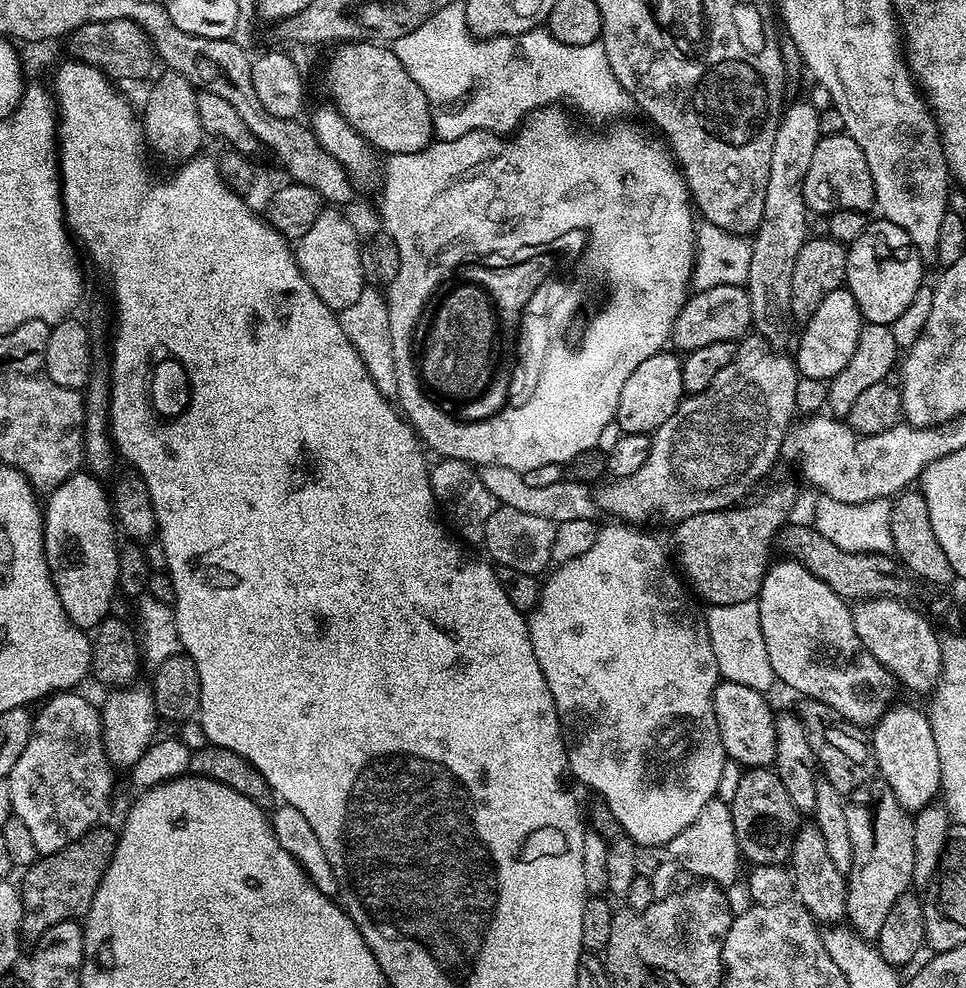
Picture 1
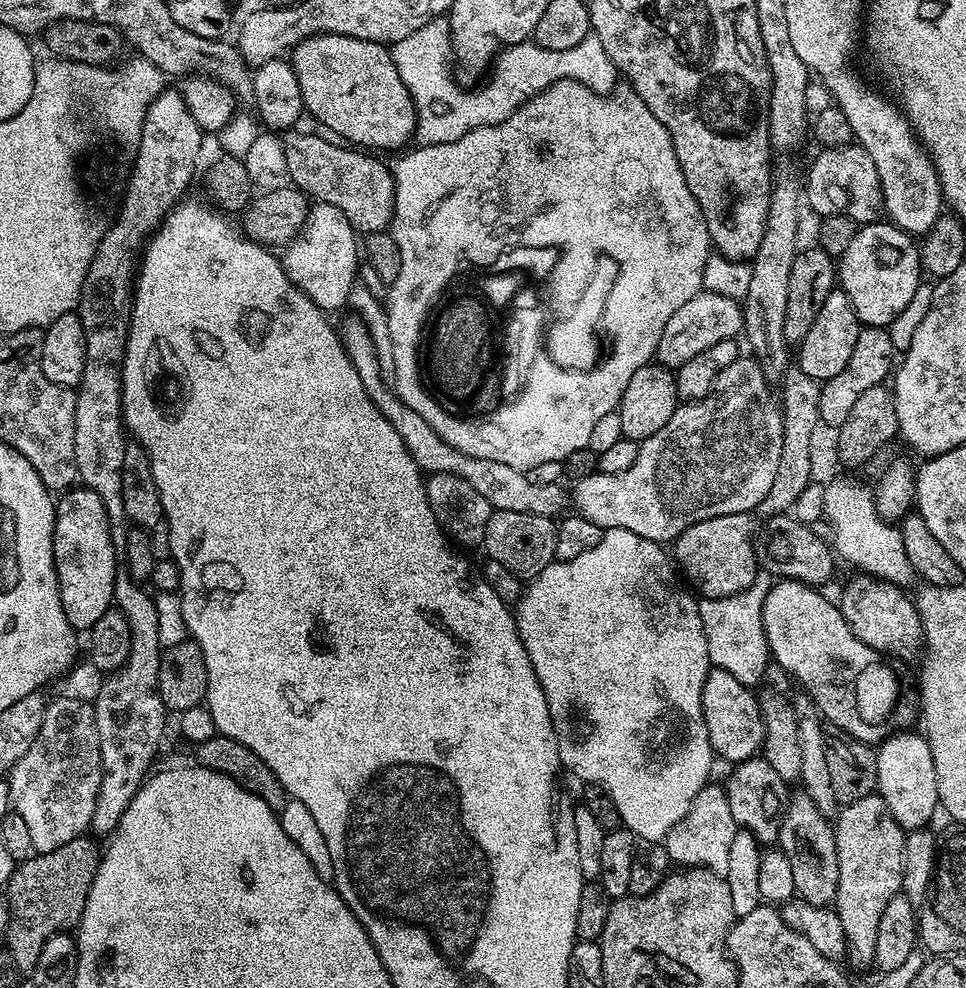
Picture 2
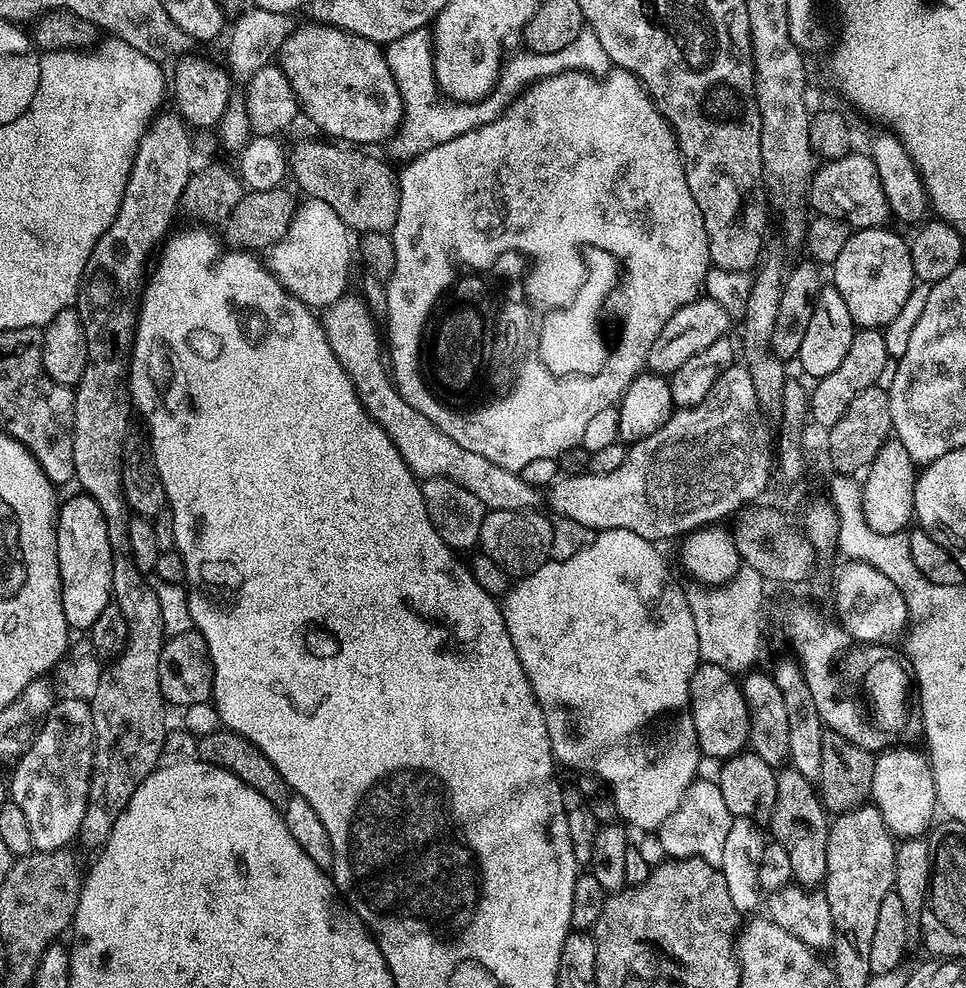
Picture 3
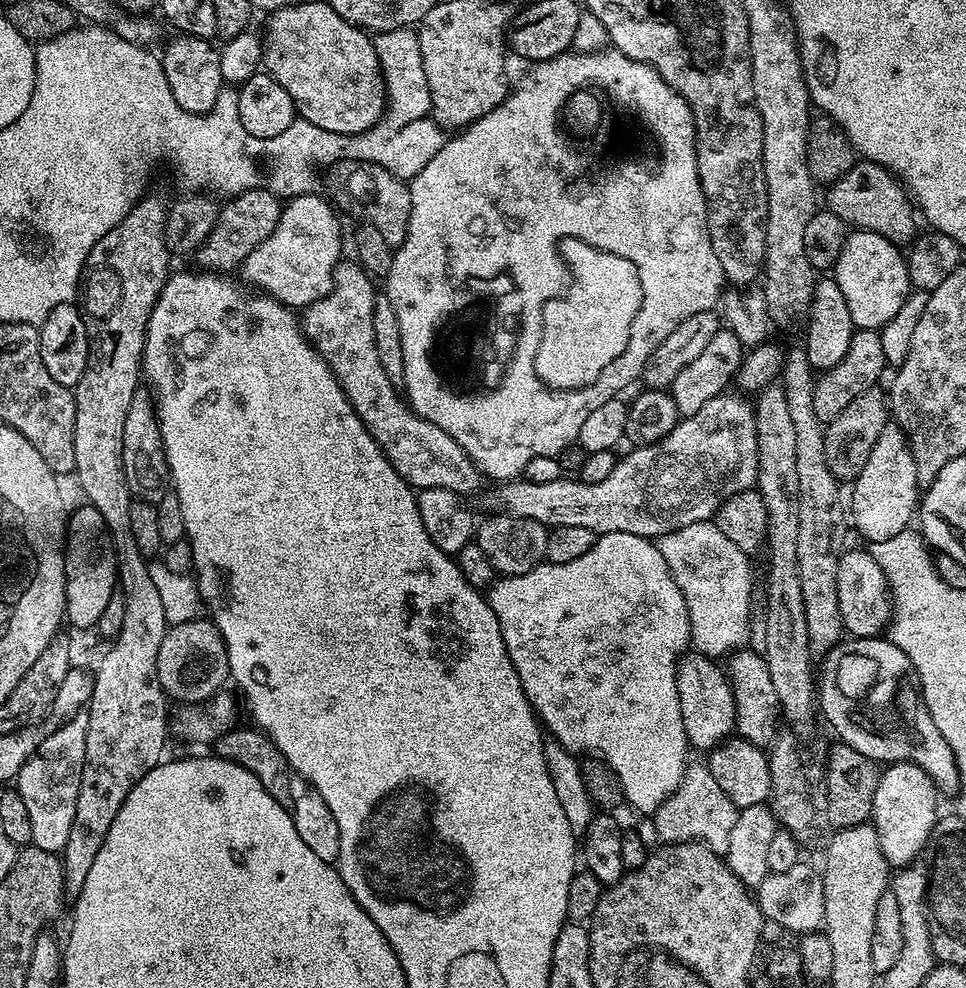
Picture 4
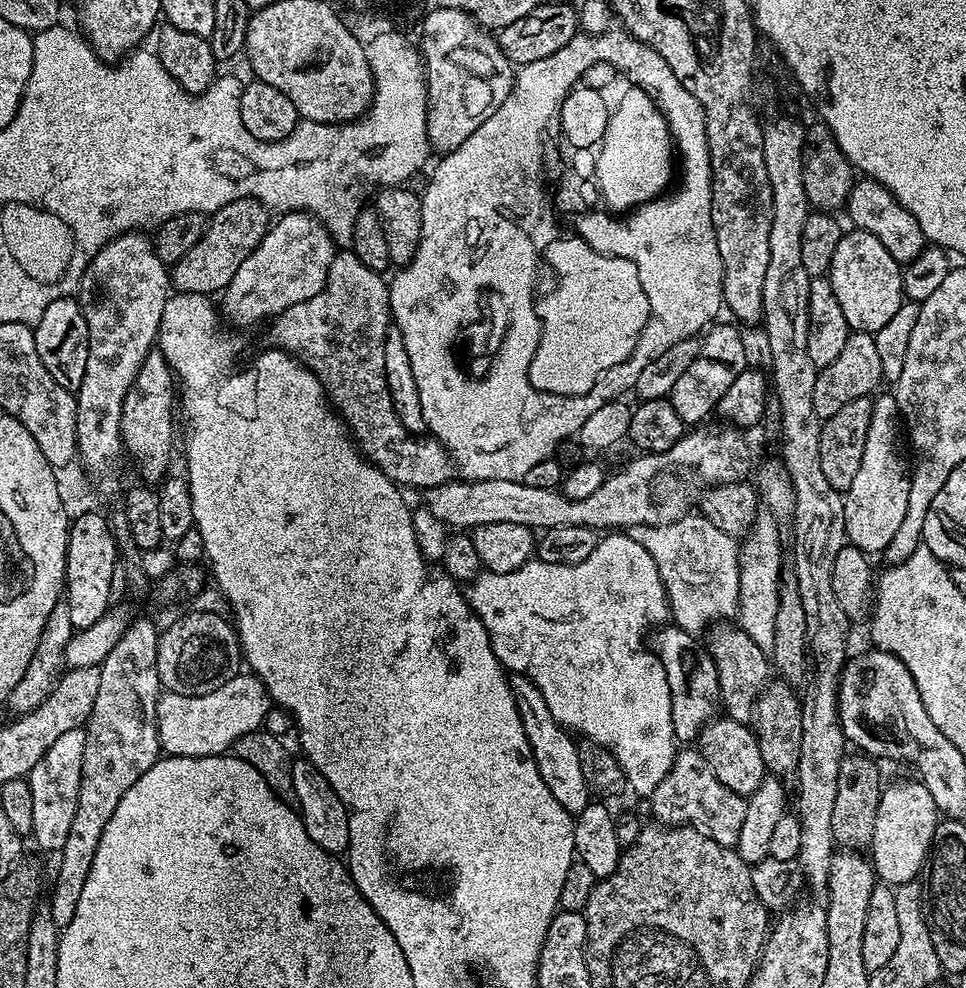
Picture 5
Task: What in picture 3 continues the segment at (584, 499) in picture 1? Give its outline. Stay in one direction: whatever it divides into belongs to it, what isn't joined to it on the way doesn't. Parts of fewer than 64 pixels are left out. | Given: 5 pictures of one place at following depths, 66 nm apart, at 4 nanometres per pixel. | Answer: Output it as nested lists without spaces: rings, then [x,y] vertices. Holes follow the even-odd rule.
[[[345,294],[324,308],[322,325],[330,350],[334,350],[334,358],[338,358],[342,370],[346,370],[354,390],[360,396],[362,406],[370,414],[370,418],[378,422],[382,430],[386,430],[398,454],[402,454],[406,466],[421,481],[450,478],[450,482],[458,482],[458,486],[470,490],[470,494],[474,494],[474,498],[478,498],[485,509],[493,512],[528,510],[535,505],[532,503],[538,496],[537,489],[532,488],[517,473],[490,462],[490,458],[482,458],[482,454],[474,454],[474,450],[458,446],[458,442],[454,442],[450,434],[434,426],[434,422],[430,422],[426,414],[414,410],[414,406],[410,406],[410,402],[402,398],[382,355],[382,336],[381,333],[380,336],[376,333],[377,321],[372,318],[359,295]]]

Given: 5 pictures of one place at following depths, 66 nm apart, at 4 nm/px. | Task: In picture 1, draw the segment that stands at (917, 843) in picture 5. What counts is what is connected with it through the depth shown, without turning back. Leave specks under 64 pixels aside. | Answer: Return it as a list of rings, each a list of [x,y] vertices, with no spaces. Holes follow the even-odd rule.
[[[908,704],[889,707],[883,718],[871,729],[870,747],[878,769],[879,779],[884,779],[887,791],[898,798],[903,808],[915,814],[933,803],[941,795],[940,759],[934,742],[932,727],[923,711]]]

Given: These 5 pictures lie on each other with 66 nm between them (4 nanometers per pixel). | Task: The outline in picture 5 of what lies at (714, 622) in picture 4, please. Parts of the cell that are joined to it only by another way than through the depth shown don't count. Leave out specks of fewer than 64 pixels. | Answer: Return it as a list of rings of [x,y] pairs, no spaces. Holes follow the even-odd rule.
[[[689,514],[674,523],[644,525],[630,530],[633,540],[654,558],[668,596],[673,623],[693,636],[712,623],[737,615],[737,594],[740,589],[739,543],[719,530],[703,514]]]

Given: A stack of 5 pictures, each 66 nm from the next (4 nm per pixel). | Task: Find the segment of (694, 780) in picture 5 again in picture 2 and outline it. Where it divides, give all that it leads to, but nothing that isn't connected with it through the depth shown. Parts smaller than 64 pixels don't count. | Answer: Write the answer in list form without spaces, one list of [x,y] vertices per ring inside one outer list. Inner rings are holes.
[[[715,782],[704,785],[704,789],[694,798],[690,810],[684,818],[675,824],[667,836],[662,841],[662,847],[668,851],[668,856],[672,860],[677,860],[680,866],[695,866],[698,868],[708,868],[711,872],[727,873],[730,862],[730,842],[734,842],[734,834],[738,831],[738,826],[734,822],[734,814],[730,814],[730,802],[728,793],[723,787],[720,788]]]

